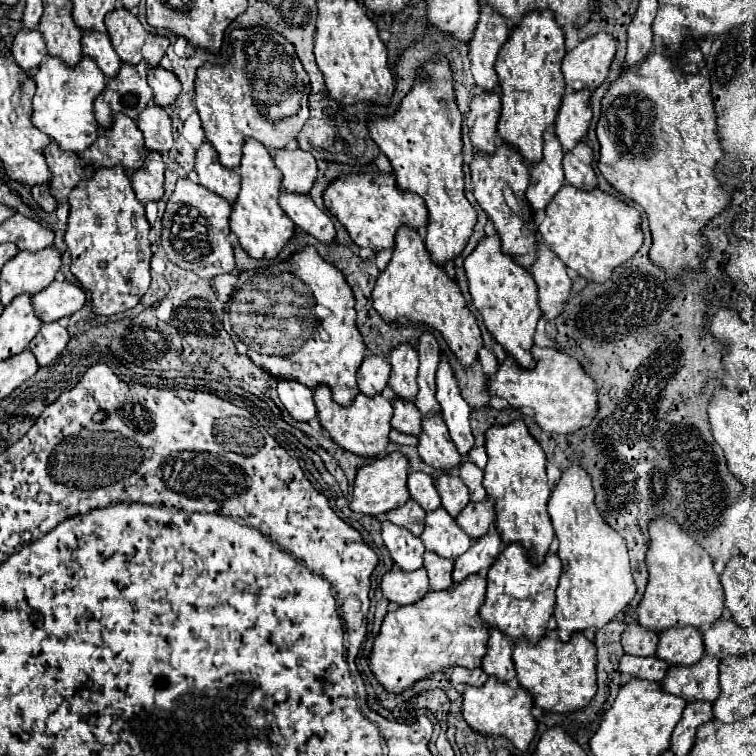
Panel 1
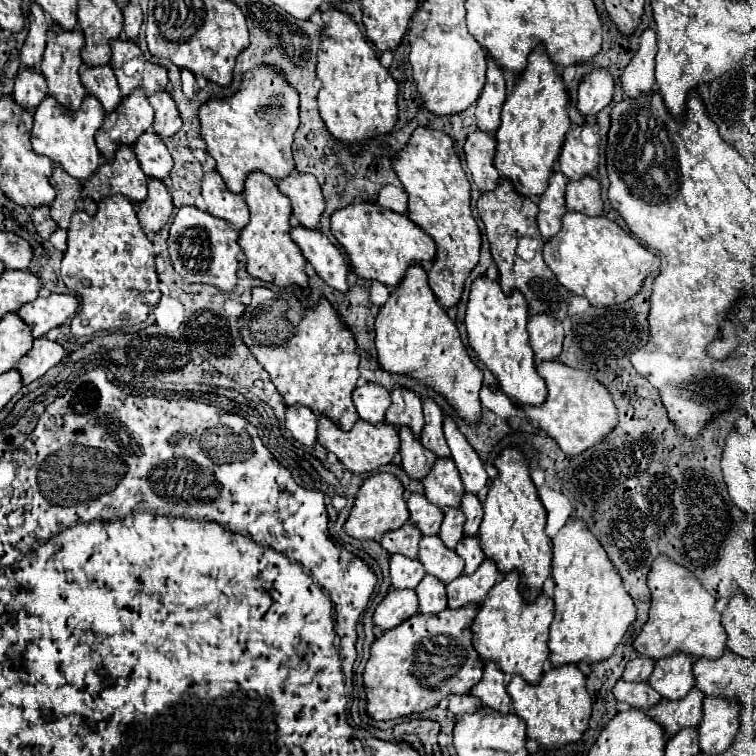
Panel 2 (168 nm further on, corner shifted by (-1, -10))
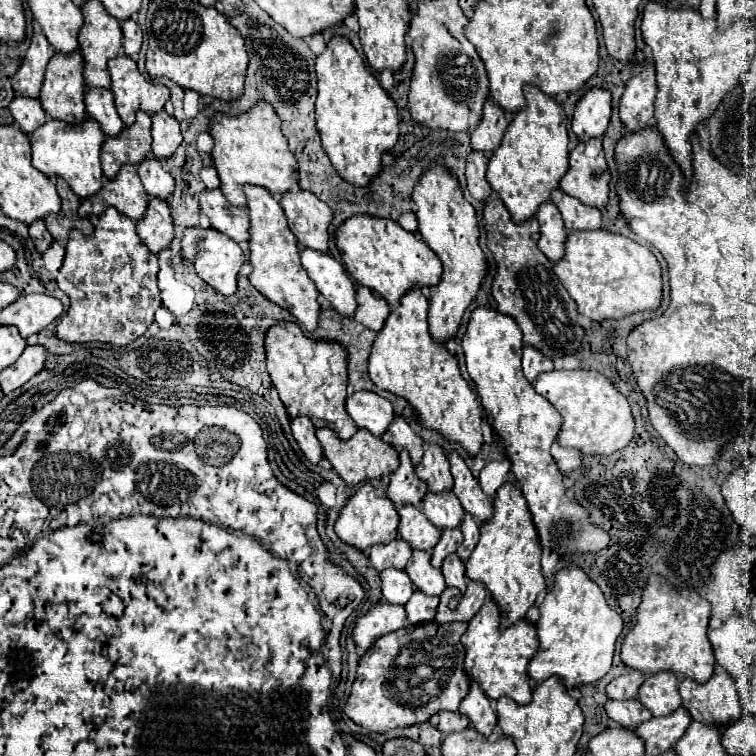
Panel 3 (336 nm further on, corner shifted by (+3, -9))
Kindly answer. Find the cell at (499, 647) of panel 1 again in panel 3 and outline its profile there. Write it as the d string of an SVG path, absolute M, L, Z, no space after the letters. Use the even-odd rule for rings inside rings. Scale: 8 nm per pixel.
M470 686L468 696L460 704L458 712L462 716L470 718L470 726L478 730L484 738L488 738L496 728L496 714L492 710L492 700L486 698L486 694L480 690L480 686Z

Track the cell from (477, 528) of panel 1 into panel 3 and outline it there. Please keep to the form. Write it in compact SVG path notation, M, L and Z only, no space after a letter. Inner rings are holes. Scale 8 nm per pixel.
M450 554L444 564L442 564L442 574L446 580L446 586L458 588L462 594L466 590L466 578L464 578L464 564L460 562L460 558L456 554Z

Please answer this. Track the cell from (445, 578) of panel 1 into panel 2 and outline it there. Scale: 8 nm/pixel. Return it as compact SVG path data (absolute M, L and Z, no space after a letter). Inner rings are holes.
M424 575L416 587L416 593L420 601L420 613L440 613L446 609L446 585L440 579Z

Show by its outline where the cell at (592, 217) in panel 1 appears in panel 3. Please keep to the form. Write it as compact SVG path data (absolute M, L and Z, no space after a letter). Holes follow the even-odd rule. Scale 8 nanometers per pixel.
M604 230L570 234L566 256L554 264L554 272L576 300L578 312L594 322L650 312L662 302L662 270L656 256L646 246L620 234Z

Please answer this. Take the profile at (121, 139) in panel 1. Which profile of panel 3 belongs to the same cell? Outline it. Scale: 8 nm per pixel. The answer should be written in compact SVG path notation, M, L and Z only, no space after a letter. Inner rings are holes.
M124 166L116 178L108 180L100 194L90 198L88 202L80 202L80 218L90 218L92 214L102 216L108 206L114 206L120 214L132 218L138 222L144 218L146 208L148 208L148 194L144 194L144 188L140 186L140 178L136 174L134 166Z

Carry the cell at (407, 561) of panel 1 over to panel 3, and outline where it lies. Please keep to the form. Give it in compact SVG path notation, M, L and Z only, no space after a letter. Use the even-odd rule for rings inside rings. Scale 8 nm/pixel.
M384 570L380 572L380 586L382 586L382 598L384 602L388 604L398 604L398 606L404 606L412 592L414 592L414 586L410 582L410 578L402 572L402 570Z

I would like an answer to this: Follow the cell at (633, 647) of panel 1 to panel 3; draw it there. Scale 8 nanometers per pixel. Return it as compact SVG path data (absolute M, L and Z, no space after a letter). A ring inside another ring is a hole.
M626 670L622 676L612 680L606 686L606 694L610 700L632 700L638 698L638 690L644 682L644 674L636 674L634 670Z

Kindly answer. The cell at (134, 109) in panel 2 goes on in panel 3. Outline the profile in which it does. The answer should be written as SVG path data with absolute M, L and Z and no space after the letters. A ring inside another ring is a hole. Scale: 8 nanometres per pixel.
M140 112L136 122L126 128L120 138L108 138L104 142L104 152L108 152L118 166L102 166L106 178L114 178L124 164L138 166L152 154L152 136L150 136L150 116Z

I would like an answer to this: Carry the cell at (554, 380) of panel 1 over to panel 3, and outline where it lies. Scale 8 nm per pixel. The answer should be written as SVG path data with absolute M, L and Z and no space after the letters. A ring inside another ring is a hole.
M552 370L540 376L540 394L564 418L558 434L558 444L564 448L578 448L584 454L608 456L626 448L634 438L630 404L604 374L590 370Z

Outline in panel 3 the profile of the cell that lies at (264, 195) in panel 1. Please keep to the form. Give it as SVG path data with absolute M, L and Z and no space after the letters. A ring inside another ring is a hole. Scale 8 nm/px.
M248 186L246 198L250 214L248 244L250 244L250 264L252 264L252 274L250 274L252 286L264 298L288 310L296 320L304 324L308 332L314 332L318 328L318 314L320 314L318 290L300 264L300 250L296 246L296 236L288 230L282 206L274 196L268 194L268 190L262 190L260 186Z

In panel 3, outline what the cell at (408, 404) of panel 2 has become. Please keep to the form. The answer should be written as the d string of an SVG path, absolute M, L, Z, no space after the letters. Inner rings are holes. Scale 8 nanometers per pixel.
M396 416L392 426L388 428L388 432L384 434L382 438L386 444L394 446L396 450L408 450L410 458L412 458L412 464L418 466L420 460L422 460L422 454L424 454L424 448L422 448L422 440L412 432L412 428L408 426L408 422L402 418L402 416Z

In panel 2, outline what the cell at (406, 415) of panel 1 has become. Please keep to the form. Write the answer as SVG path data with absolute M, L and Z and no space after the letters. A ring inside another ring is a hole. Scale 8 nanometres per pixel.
M402 425L398 435L402 441L400 443L400 455L402 455L404 471L414 479L424 479L424 475L428 475L428 471L432 469L436 455L432 451L428 451L420 443L420 439L416 439L416 435L412 433L412 429L408 425Z

